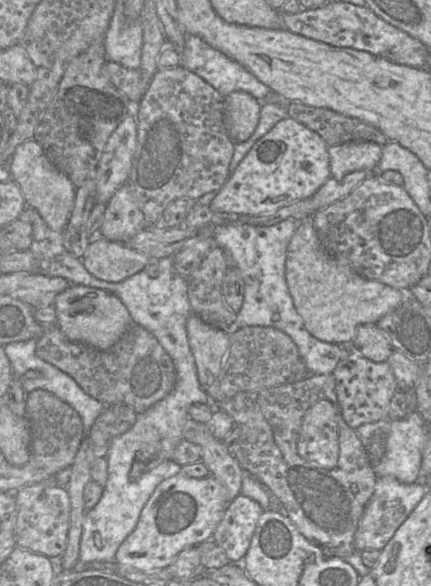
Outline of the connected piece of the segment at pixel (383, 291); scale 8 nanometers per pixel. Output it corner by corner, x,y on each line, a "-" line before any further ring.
312,217
302,220
291,237
287,248
285,279
295,309
302,317
307,331
321,341
335,344
353,341
359,326
376,324
384,315
398,307
404,298
403,291
366,279
328,254
320,243

